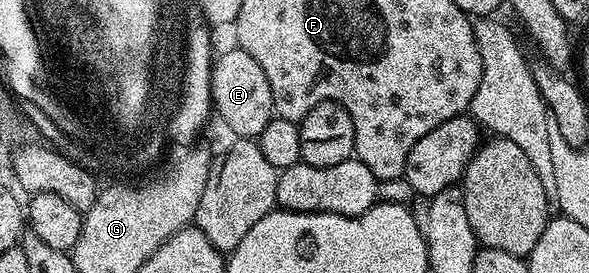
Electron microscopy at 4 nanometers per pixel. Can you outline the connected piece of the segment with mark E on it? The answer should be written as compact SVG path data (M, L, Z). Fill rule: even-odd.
M230 46L221 57L212 61L210 70L210 94L212 111L222 120L237 138L256 138L263 134L263 126L271 122L275 115L271 85L267 83L267 74L263 74L263 66L247 54L247 50Z

